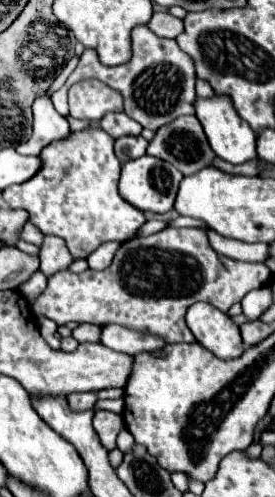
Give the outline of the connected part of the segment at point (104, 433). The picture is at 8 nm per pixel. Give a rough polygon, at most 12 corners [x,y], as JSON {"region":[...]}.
{"region":[[95,409],[93,427],[111,451],[123,425],[119,413]]}

